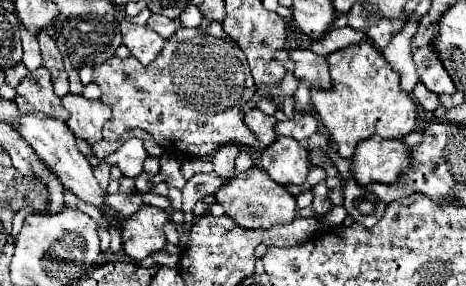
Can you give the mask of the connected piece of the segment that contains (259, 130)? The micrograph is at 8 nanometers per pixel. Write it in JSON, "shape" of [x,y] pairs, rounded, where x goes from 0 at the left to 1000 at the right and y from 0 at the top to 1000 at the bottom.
{"shape":[[[543,378],[534,392],[526,392],[526,413],[521,427],[534,441],[534,455],[552,476],[552,490],[564,503],[564,510],[577,510],[590,497],[594,469],[590,469],[590,434],[594,420],[586,406],[573,406],[564,399],[560,385]]]}

